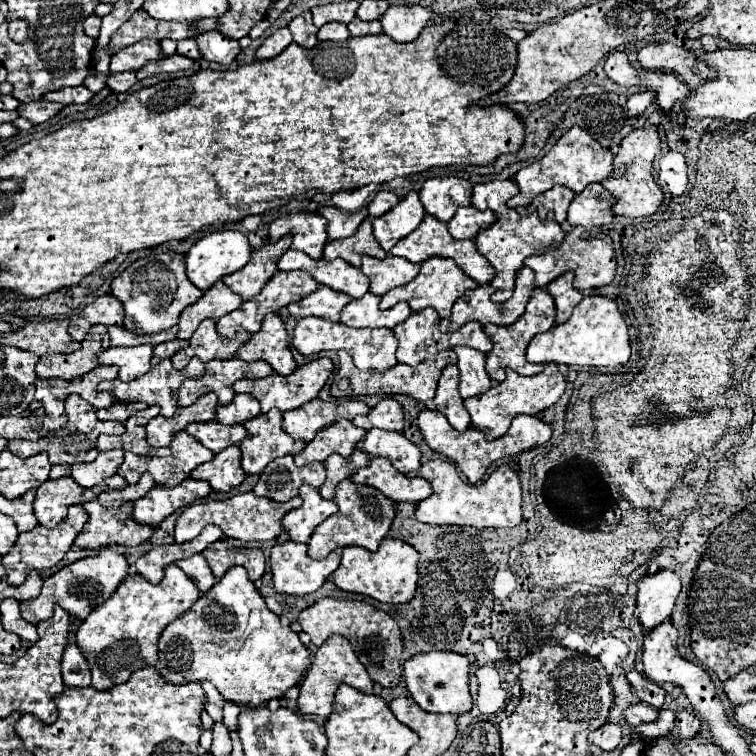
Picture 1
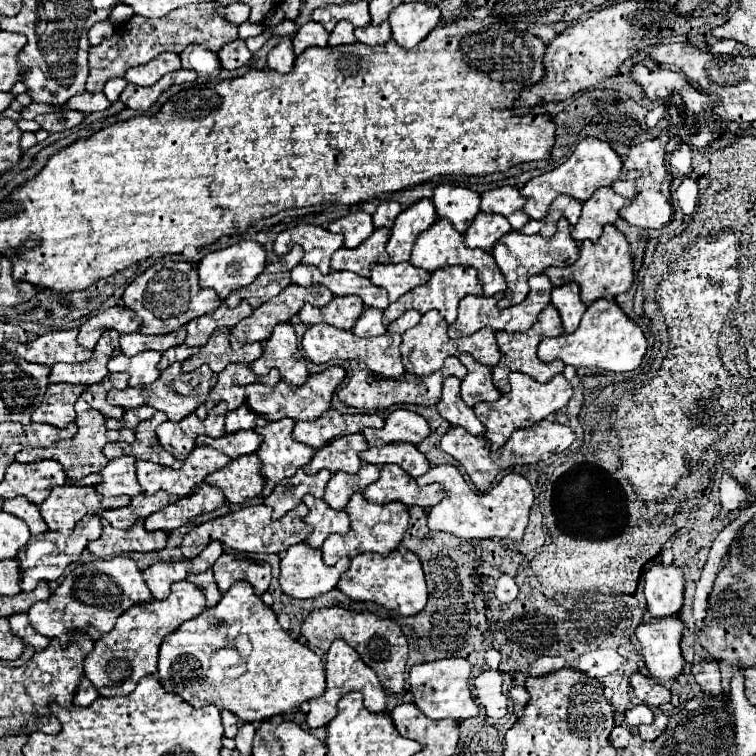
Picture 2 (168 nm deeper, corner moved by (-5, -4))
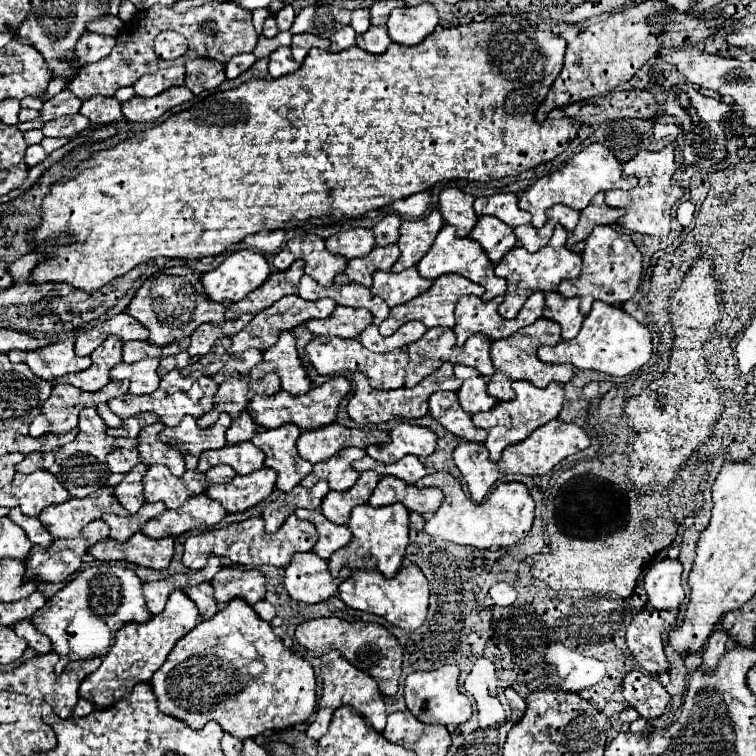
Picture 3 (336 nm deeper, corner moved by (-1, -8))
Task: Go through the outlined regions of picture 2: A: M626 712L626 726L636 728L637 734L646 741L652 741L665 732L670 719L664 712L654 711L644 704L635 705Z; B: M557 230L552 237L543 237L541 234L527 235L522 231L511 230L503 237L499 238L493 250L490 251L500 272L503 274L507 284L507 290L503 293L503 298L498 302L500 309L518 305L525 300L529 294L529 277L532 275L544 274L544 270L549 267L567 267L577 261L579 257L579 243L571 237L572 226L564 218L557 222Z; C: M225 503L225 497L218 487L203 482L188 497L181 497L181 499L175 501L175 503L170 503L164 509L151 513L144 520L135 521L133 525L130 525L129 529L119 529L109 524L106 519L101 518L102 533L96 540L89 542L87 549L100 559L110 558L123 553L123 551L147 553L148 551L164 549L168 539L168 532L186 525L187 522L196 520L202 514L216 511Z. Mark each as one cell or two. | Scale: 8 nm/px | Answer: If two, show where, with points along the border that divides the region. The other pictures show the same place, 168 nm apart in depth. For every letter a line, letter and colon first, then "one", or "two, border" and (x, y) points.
A: two, border (655, 711), (650, 723), (643, 723), (635, 727)
B: one
C: two, border (144, 520), (143, 525), (148, 530), (161, 529), (167, 532)

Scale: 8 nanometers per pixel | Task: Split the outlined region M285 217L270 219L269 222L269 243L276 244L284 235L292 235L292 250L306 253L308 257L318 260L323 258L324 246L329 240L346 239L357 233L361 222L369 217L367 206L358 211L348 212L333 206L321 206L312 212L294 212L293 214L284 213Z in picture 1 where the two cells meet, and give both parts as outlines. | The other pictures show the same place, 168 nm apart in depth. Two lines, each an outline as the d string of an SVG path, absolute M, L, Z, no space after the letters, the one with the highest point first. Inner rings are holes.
M333 206L318 207L316 212L328 220L329 240L346 239L357 233L361 222L369 217L367 206L358 211L348 212Z
M316 211L284 213L284 216L270 219L269 243L276 244L284 235L292 235L292 250L306 253L314 260L323 258L324 246L329 242L328 220Z

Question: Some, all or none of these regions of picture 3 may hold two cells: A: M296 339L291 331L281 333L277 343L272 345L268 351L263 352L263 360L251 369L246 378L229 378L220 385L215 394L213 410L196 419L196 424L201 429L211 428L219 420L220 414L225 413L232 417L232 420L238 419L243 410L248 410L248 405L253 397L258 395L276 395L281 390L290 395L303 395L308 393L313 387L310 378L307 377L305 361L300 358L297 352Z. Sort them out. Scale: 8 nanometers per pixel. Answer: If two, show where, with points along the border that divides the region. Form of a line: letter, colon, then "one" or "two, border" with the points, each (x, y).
A: two, border (248, 377), (257, 379), (269, 372), (273, 372), (278, 377), (282, 389)

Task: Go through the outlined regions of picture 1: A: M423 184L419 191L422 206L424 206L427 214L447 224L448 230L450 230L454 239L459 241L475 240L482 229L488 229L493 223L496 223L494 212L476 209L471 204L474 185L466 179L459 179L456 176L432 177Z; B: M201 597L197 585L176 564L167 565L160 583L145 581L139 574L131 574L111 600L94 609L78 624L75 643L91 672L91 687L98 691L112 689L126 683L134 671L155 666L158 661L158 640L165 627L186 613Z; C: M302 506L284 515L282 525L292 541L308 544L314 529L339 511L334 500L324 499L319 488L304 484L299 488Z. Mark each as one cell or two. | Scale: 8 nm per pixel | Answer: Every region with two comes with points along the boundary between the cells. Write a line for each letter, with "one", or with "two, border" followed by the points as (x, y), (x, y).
A: two, border (471, 204), (462, 205), (447, 224)
B: one
C: one

